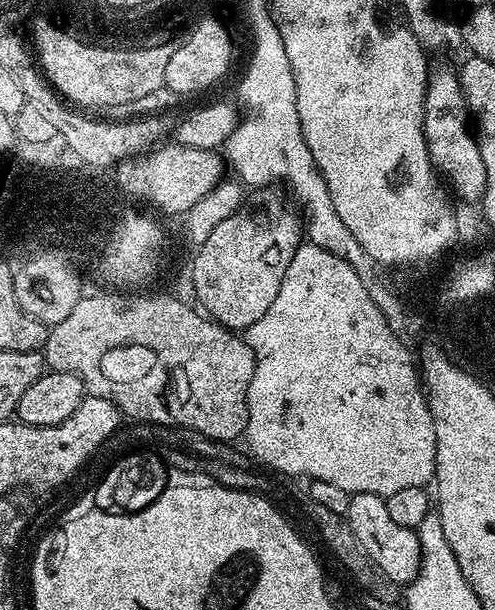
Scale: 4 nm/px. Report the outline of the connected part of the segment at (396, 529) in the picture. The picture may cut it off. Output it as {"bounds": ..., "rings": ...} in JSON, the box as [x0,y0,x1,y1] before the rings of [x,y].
{"bounds":[347,494,421,584],"rings":[[[354,494],[349,500],[347,521],[351,532],[367,552],[367,556],[392,582],[408,584],[421,567],[421,545],[417,531],[403,528],[387,513],[384,498],[374,494]]]}

